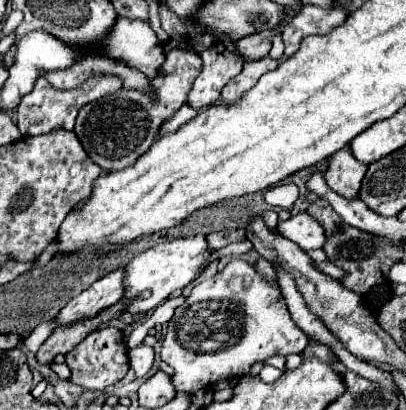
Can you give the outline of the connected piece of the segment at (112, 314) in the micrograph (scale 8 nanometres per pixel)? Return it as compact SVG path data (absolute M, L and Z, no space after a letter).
M120 300L116 306L104 310L100 316L96 316L92 320L84 320L84 322L80 320L80 322L76 322L72 326L60 326L60 328L56 328L48 336L48 340L40 346L40 350L36 352L36 360L40 364L52 364L58 354L68 354L76 344L80 344L86 338L88 332L96 330L102 322L108 322L108 320L116 318L118 314L122 314L124 312L122 308L124 308L124 304Z

